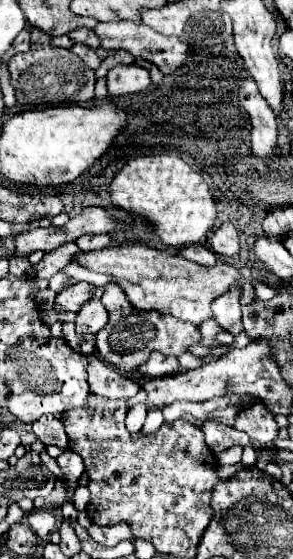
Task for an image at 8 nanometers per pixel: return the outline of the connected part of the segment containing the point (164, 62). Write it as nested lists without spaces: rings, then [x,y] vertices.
[[[118,21],[118,25],[116,23],[100,23],[94,31],[100,39],[102,49],[106,49],[106,51],[124,49],[124,51],[132,53],[134,57],[142,57],[142,59],[158,65],[164,75],[174,73],[178,67],[182,67],[186,63],[186,57],[194,53],[194,49],[184,45],[178,37],[164,37],[160,33],[154,33],[154,29],[146,29],[146,25],[138,25],[132,21]]]

